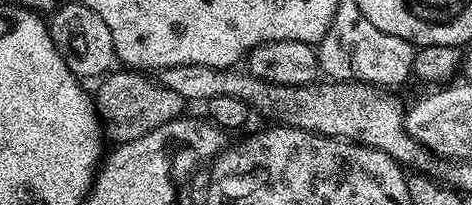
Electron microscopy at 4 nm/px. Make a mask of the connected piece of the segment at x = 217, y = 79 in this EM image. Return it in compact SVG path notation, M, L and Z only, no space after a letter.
M173 66L158 73L160 84L180 95L184 102L201 100L208 102L219 95L232 95L244 100L257 113L280 116L284 125L318 132L321 136L333 136L363 144L389 154L401 166L412 164L412 169L423 170L429 161L428 153L407 132L405 104L395 97L396 93L373 84L358 82L316 82L300 88L277 86L259 80L246 70L214 68L213 66Z

